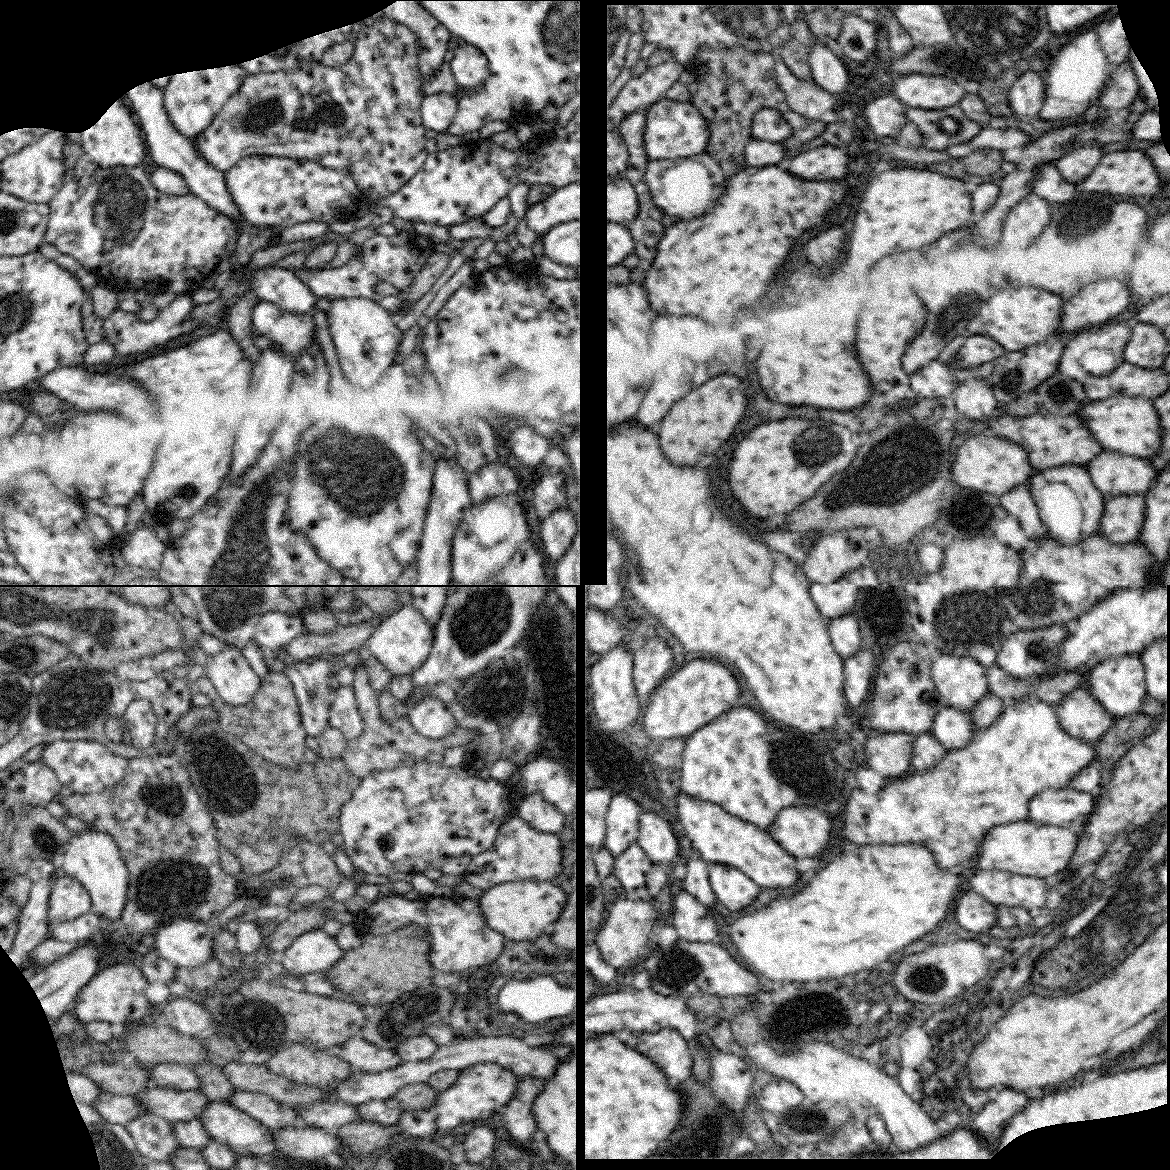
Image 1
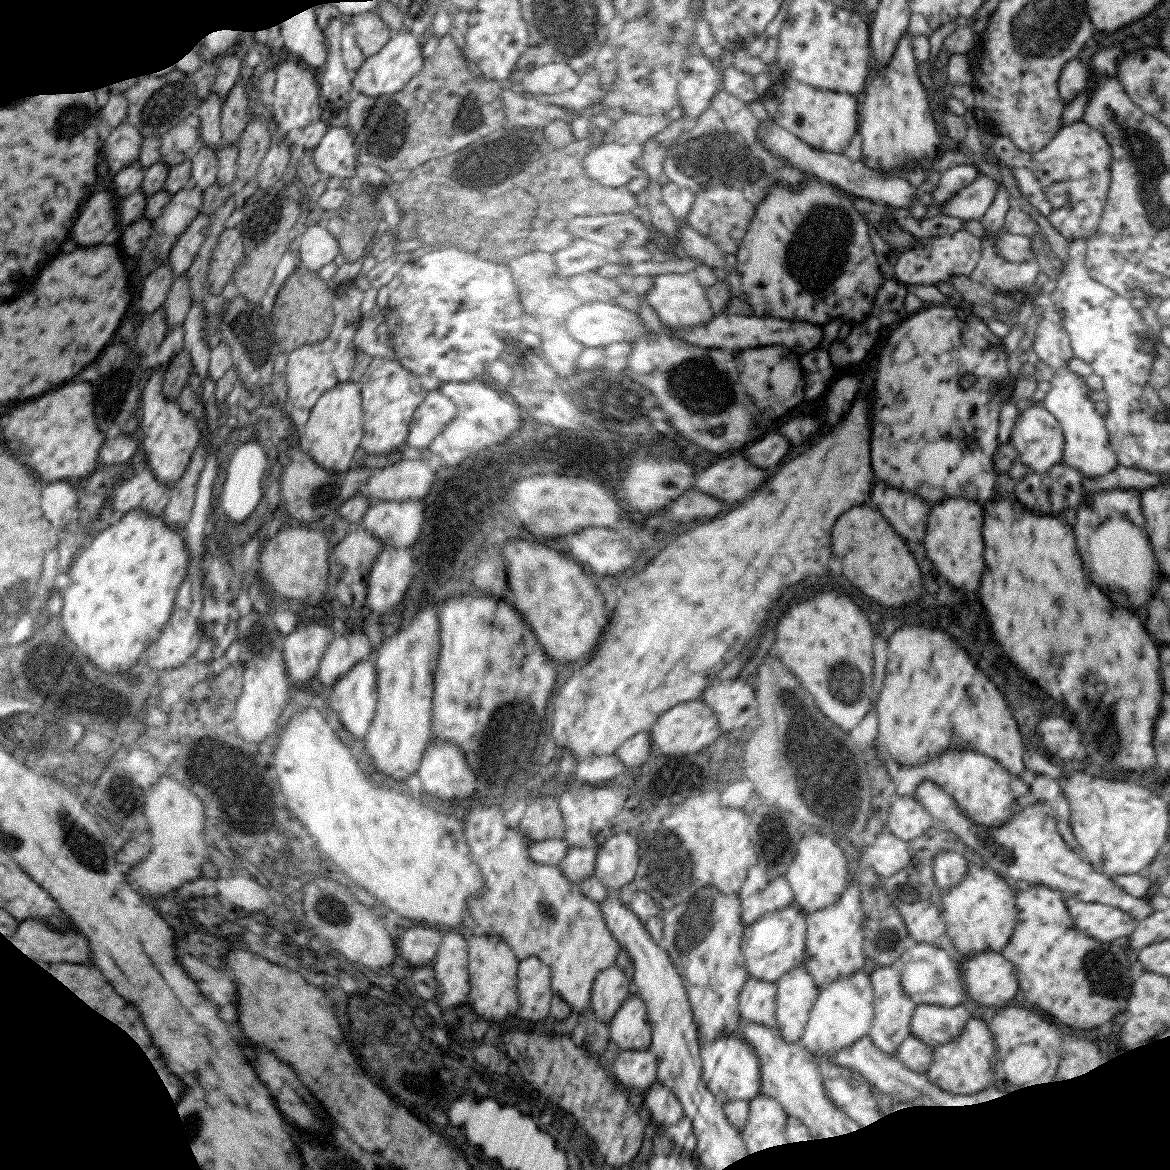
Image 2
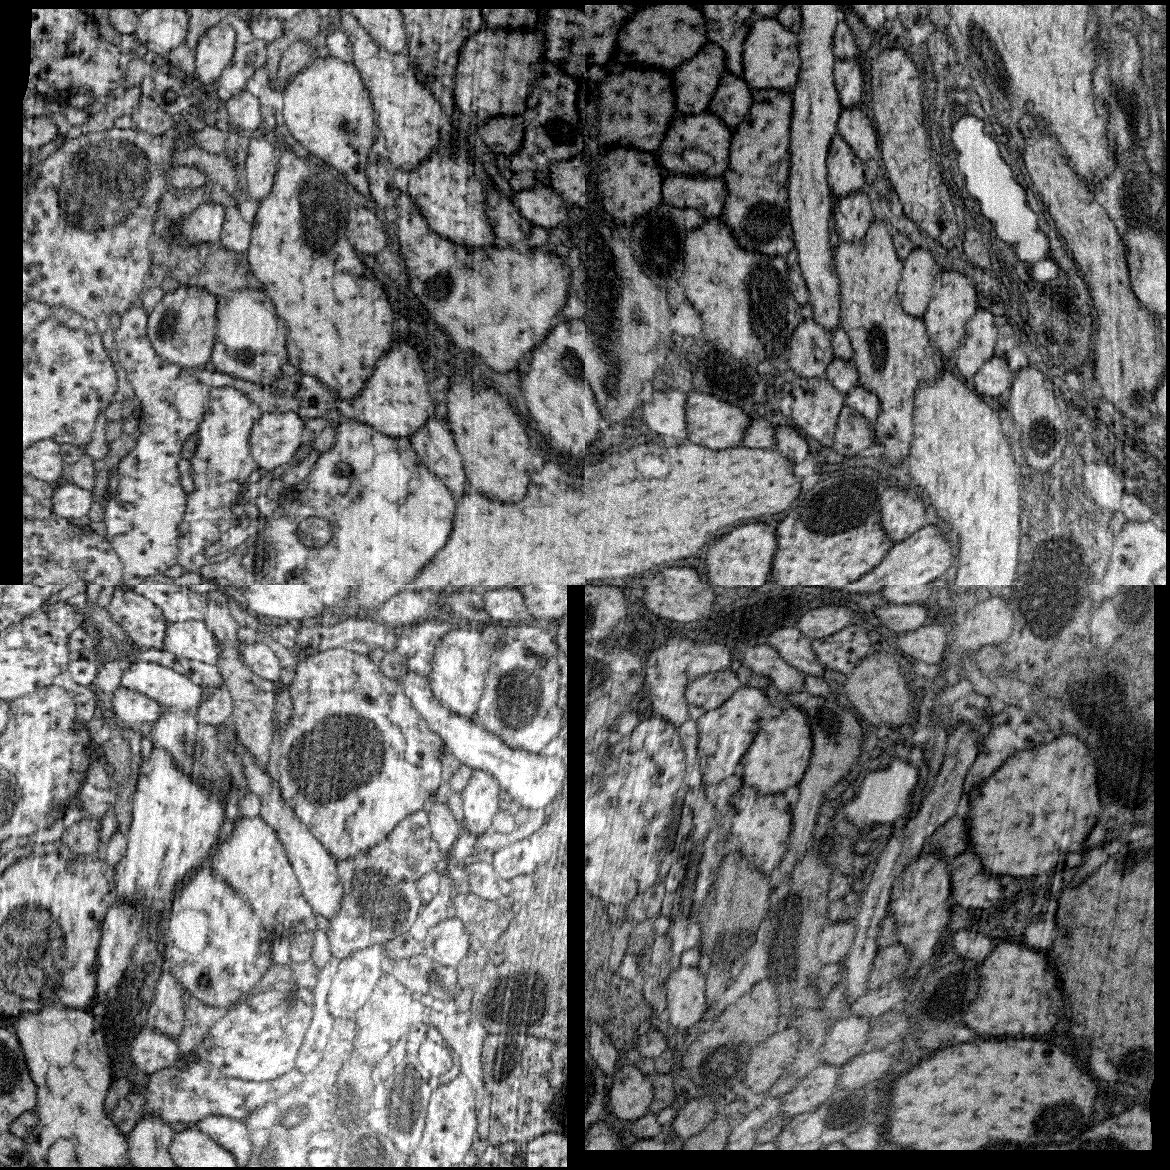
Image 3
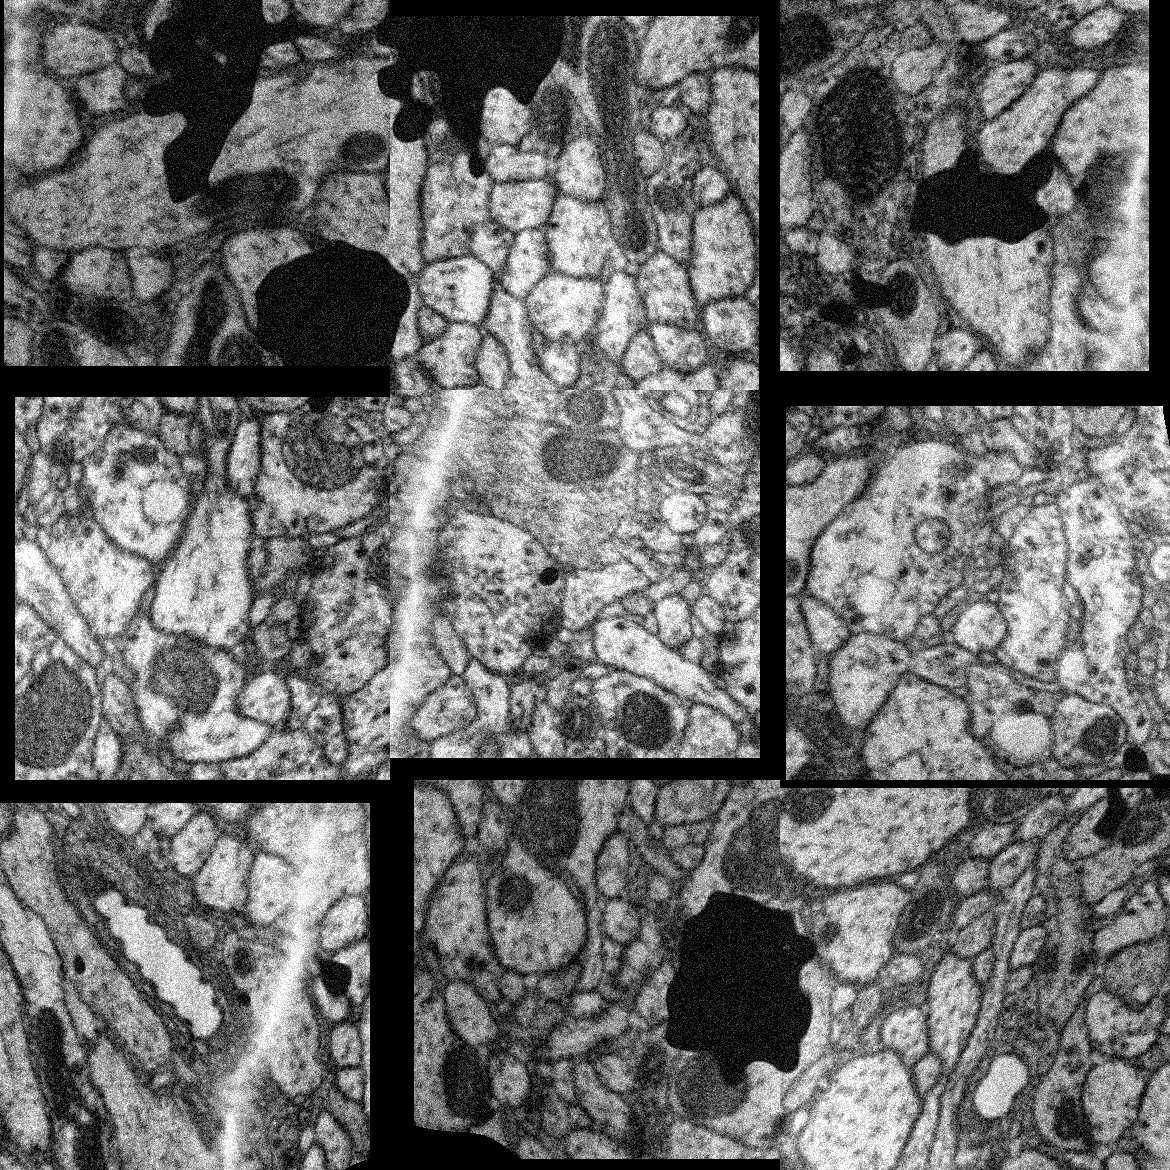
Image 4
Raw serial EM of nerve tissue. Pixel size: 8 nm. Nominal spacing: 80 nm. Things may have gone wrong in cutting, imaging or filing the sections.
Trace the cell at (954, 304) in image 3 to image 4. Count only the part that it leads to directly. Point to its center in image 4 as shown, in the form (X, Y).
(221, 884)

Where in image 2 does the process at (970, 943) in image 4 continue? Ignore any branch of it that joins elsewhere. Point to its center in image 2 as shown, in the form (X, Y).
(175, 381)

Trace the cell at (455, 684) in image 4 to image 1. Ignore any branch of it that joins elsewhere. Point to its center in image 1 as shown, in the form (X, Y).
(532, 810)

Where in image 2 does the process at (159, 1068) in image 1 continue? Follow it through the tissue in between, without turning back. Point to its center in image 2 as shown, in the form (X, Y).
(226, 170)

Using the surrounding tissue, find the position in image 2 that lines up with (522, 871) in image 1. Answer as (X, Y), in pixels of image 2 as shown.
(373, 407)

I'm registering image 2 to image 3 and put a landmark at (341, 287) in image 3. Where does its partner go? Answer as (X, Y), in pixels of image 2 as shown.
(1055, 656)

